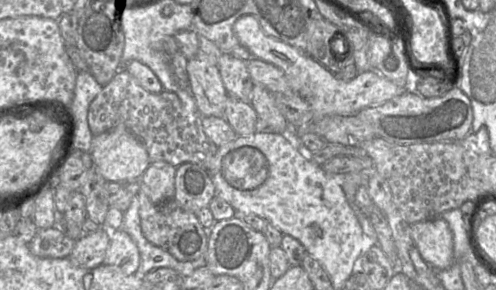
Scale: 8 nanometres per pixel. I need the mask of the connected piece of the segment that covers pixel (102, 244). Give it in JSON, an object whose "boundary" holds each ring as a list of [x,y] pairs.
{"boundary":[[[105,225],[97,232],[77,240],[69,259],[82,268],[95,268],[105,263],[111,231]]]}

